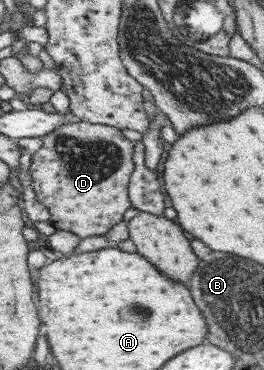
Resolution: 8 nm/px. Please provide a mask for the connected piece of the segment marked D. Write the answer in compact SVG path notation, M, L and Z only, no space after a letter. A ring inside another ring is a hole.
M84 121L61 126L42 139L43 148L33 154L30 170L39 202L51 211L50 223L57 230L71 231L82 239L105 235L121 223L125 212L132 206L130 182L135 170L137 144L127 140L120 128Z

